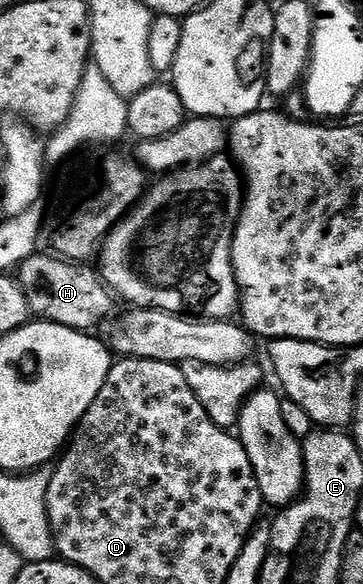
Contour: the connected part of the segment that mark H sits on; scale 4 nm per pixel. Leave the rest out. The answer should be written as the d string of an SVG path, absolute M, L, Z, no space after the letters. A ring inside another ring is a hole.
M37 254L26 258L20 263L18 269L18 279L28 299L31 315L40 320L48 320L51 324L61 324L67 328L74 328L77 332L91 333L93 330L96 330L92 328L98 327L112 312L114 296L108 285L100 279L95 267L84 268L88 266L81 266L76 262L62 260L55 254L47 255Z

